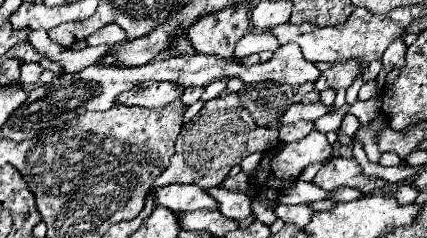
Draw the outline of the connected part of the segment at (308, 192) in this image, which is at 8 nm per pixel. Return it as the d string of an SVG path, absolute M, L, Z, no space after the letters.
M295 180L289 188L285 188L279 196L279 202L283 204L299 204L299 202L315 202L315 200L325 200L329 198L329 190L315 186L313 182L303 182Z

